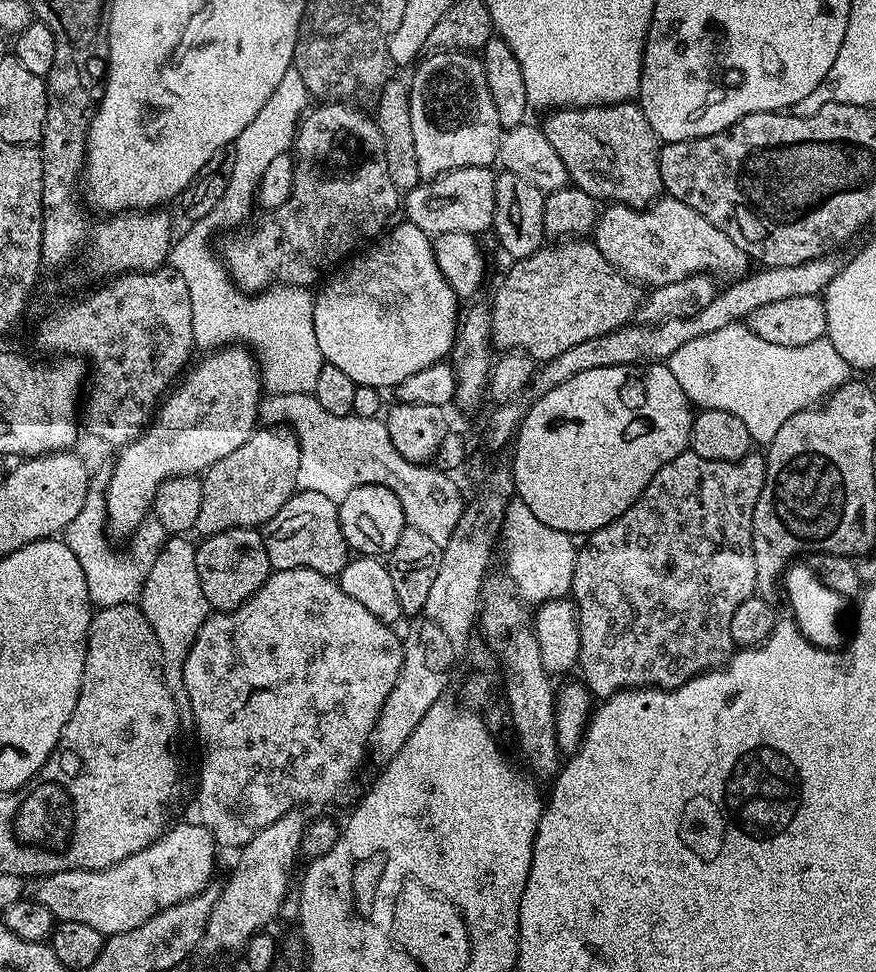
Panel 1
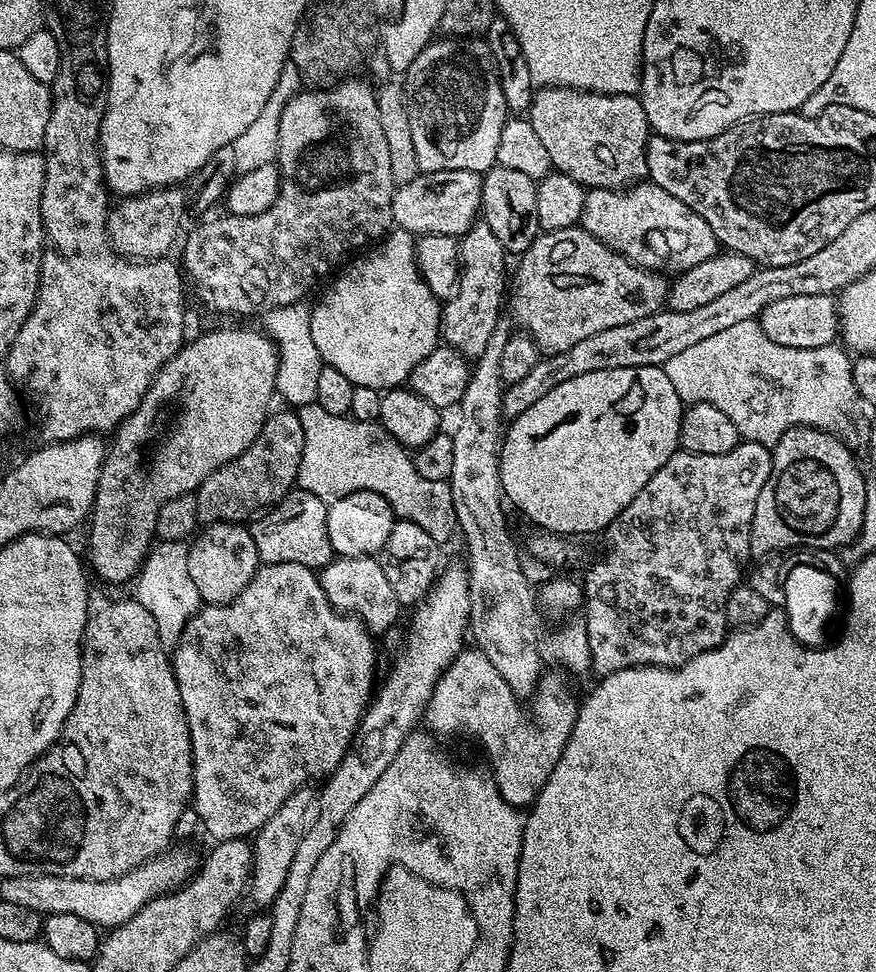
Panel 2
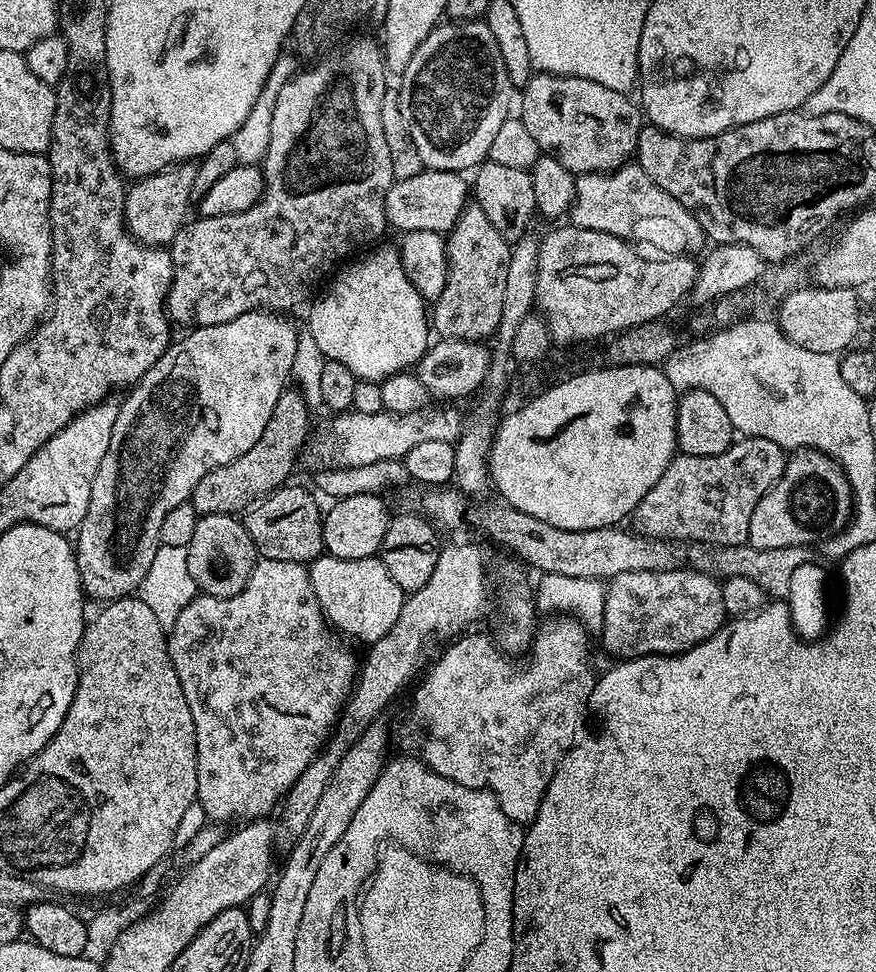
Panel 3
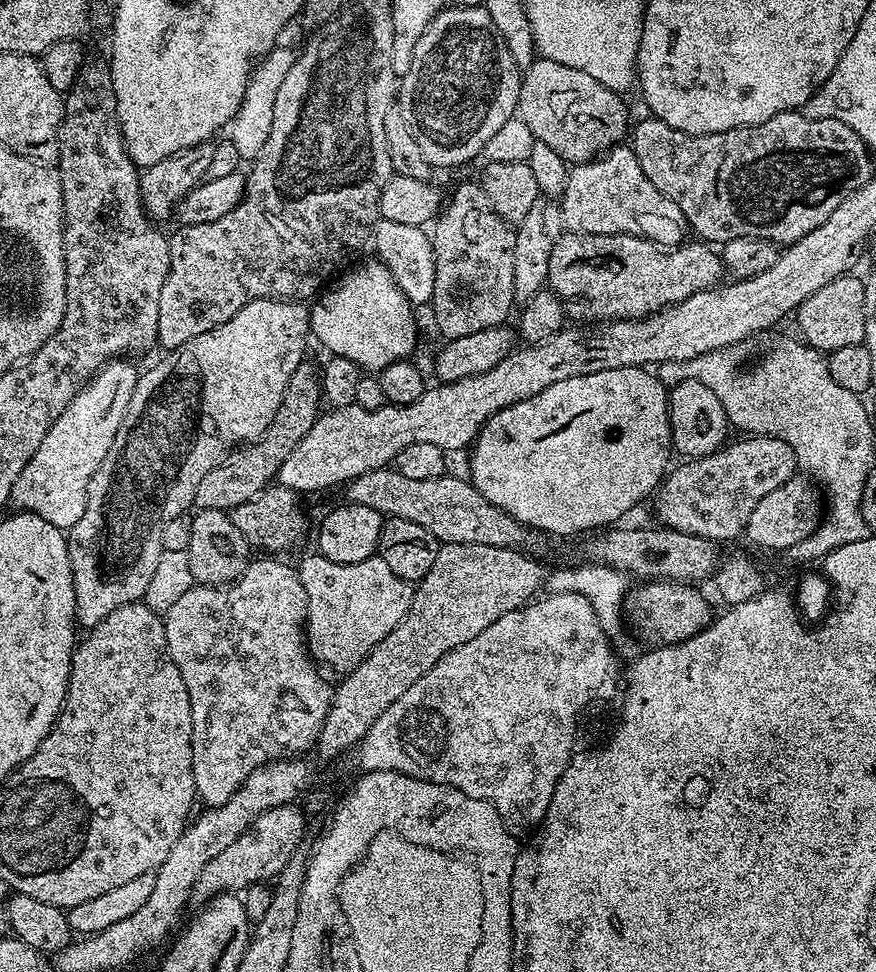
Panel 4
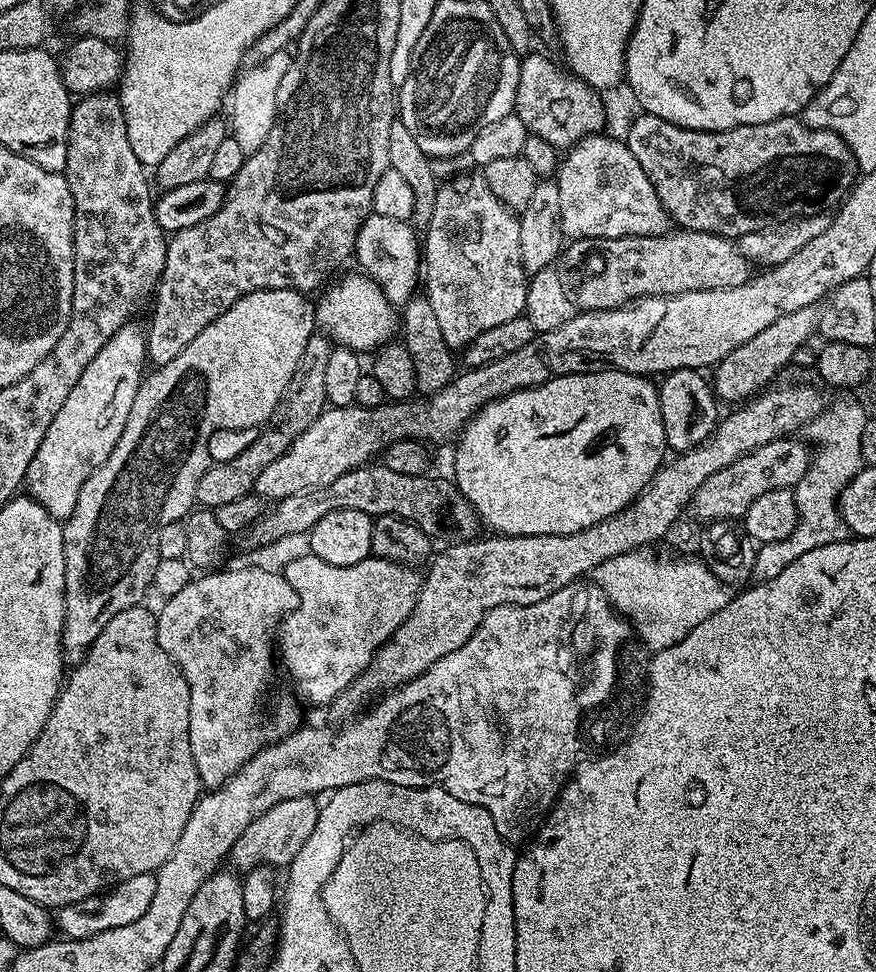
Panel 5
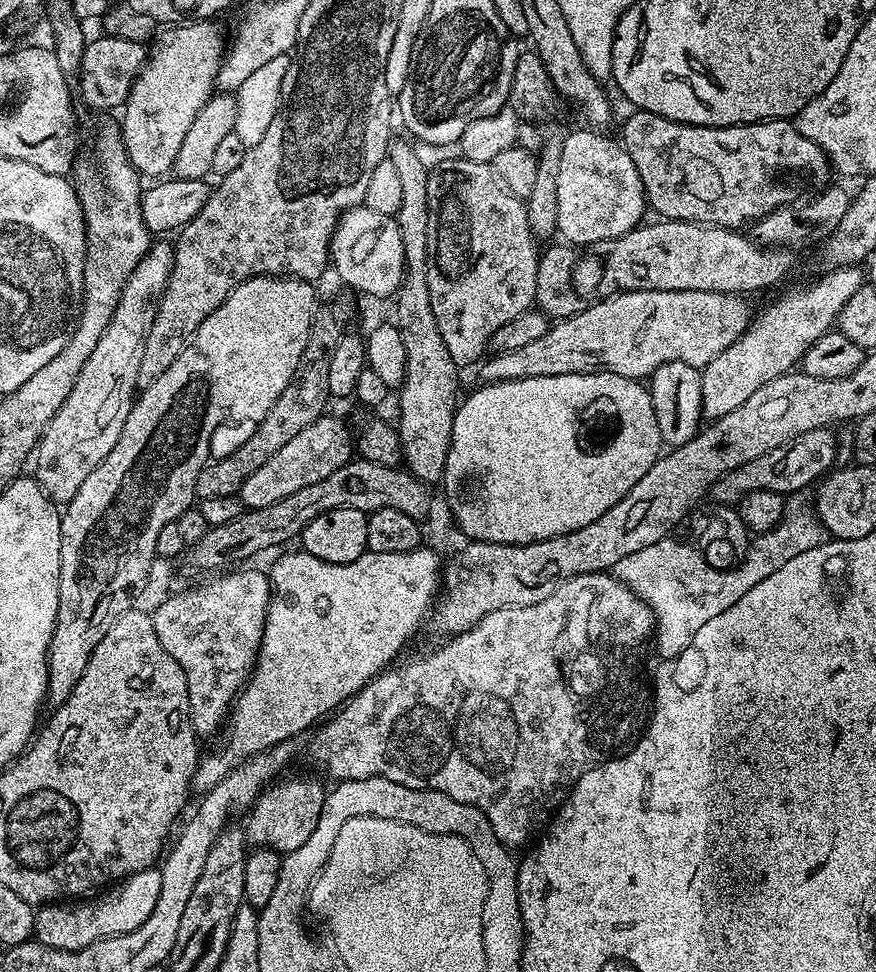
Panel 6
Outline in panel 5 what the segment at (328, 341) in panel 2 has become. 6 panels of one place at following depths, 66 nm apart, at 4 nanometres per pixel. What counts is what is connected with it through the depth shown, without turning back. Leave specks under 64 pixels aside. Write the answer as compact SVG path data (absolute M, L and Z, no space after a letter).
M355 275L338 281L329 292L319 293L321 296L316 304L316 322L319 331L339 347L372 354L389 343L395 337L392 335L397 335L398 312L369 276Z

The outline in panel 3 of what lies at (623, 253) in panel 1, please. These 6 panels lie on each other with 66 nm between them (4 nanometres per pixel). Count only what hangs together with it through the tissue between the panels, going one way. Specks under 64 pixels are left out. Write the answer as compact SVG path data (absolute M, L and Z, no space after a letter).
M625 162L612 172L577 175L576 201L572 203L570 220L577 228L614 234L629 242L636 242L641 232L645 242L660 251L657 253L668 256L696 254L706 244L704 231L694 214L678 198L666 194L636 162Z

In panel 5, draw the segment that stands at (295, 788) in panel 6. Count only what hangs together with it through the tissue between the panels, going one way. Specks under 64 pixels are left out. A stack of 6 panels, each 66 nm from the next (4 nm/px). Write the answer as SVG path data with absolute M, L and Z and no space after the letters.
M310 796L286 798L284 802L278 802L278 806L270 806L270 810L254 818L254 822L250 822L246 830L242 830L242 838L234 842L230 853L231 867L245 873L263 864L273 866L291 864L298 850L302 850L306 838L310 838L314 830L314 822L318 822L319 813L320 804Z

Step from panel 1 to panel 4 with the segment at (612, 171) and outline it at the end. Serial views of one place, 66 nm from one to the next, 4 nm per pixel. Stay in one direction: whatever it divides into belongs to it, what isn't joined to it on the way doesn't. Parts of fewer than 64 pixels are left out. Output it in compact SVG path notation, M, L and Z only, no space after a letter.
M540 56L523 69L518 115L530 126L536 143L550 146L569 165L582 164L617 147L623 141L620 139L629 135L628 112L616 96L598 78L590 78L584 68L563 66Z

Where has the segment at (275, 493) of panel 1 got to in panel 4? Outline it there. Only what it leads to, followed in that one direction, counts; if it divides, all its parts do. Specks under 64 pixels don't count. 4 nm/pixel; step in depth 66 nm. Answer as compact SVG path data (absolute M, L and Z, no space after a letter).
M302 363L294 374L290 374L290 382L282 394L282 406L278 406L278 414L274 414L274 422L270 422L268 429L257 440L233 451L228 459L202 477L202 482L198 482L195 507L228 512L250 502L269 487L276 480L278 470L282 462L286 462L290 450L294 450L294 446L302 442L306 434L310 434L310 426L314 426L316 417L321 415L320 404L322 393L317 365Z

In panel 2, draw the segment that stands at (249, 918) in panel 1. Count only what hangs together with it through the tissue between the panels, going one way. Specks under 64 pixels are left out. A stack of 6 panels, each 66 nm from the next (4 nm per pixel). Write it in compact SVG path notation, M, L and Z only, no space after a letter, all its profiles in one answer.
M312 786L300 788L255 833L252 845L252 874L250 883L246 889L247 895L252 895L252 900L256 906L271 906L274 898L278 898L278 890L282 890L282 885L286 883L286 873L290 871L290 861L294 859L294 853L298 851L298 845L302 842L302 837L306 835L306 830L314 826L314 818L318 818L320 809L320 798L317 789Z

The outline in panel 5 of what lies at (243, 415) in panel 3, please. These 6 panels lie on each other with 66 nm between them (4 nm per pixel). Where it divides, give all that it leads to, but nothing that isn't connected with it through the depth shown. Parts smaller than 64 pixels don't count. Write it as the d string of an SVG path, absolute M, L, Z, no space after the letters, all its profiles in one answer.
M267 288L246 294L230 306L194 342L190 342L170 362L153 367L141 379L130 418L122 426L118 446L110 450L110 458L94 468L78 494L74 510L63 521L66 586L64 587L63 656L69 665L79 664L88 647L102 634L106 622L122 610L130 610L153 587L155 571L161 562L158 554L158 533L162 526L184 520L196 504L196 487L202 474L213 463L208 443L215 432L225 428L240 432L243 428L259 429L274 414L298 362L306 342L317 331L316 304L305 293L293 288Z

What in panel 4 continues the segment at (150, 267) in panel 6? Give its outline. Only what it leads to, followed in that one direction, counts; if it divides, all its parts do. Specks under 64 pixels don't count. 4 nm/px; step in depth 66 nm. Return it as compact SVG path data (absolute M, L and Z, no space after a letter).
M117 358L105 364L80 389L70 406L58 414L46 438L42 438L42 446L34 450L30 462L26 462L22 474L18 474L18 482L14 482L10 501L13 509L38 514L38 518L46 518L50 526L61 530L72 528L74 522L82 518L90 478L94 478L94 470L102 466L102 458L106 458L106 450L110 450L114 434L118 434L118 426L122 426L122 414L126 414L130 394L134 394L138 368L128 362Z

